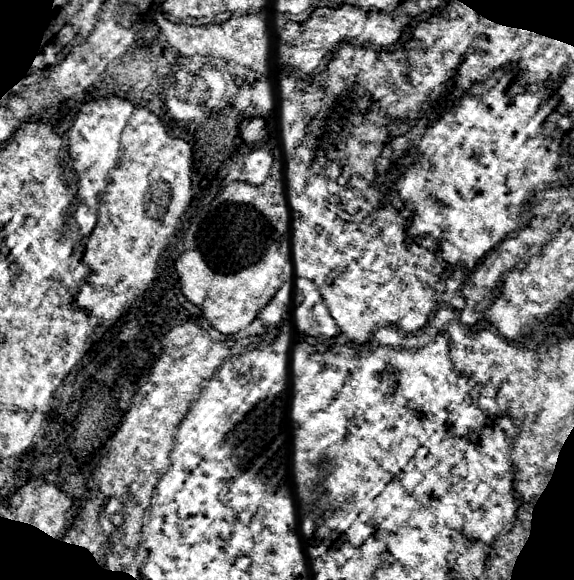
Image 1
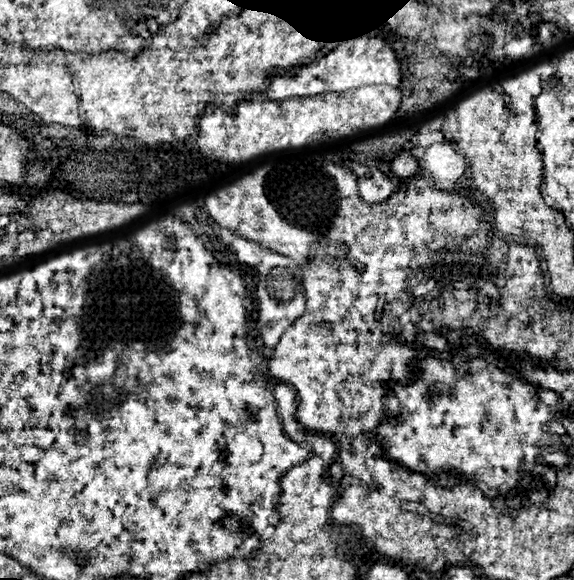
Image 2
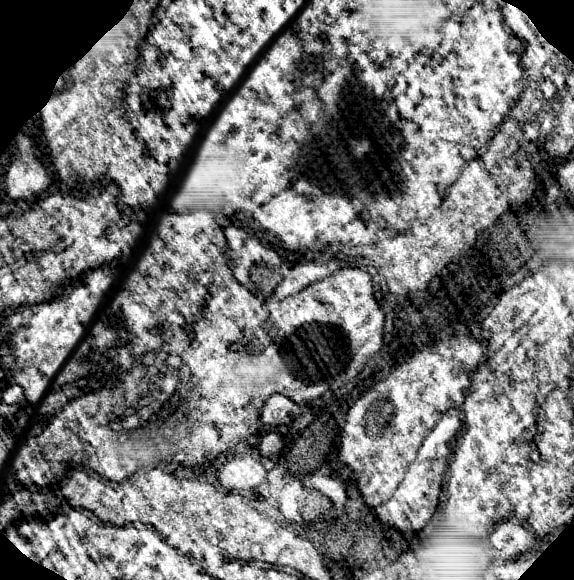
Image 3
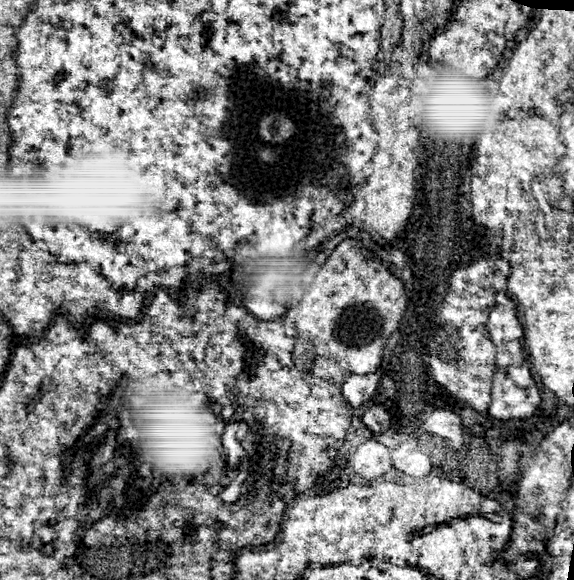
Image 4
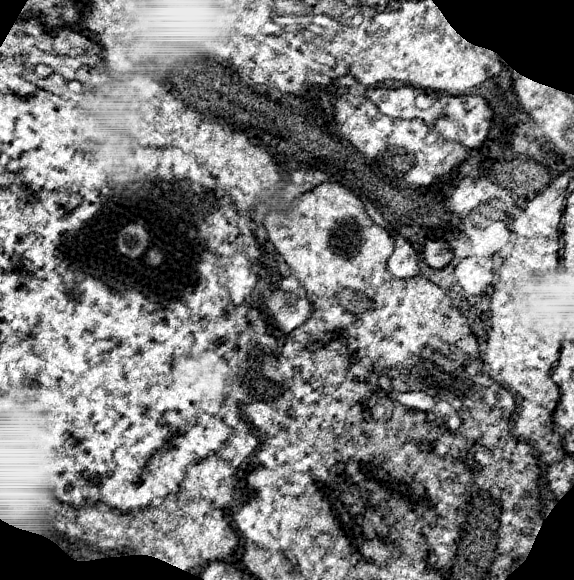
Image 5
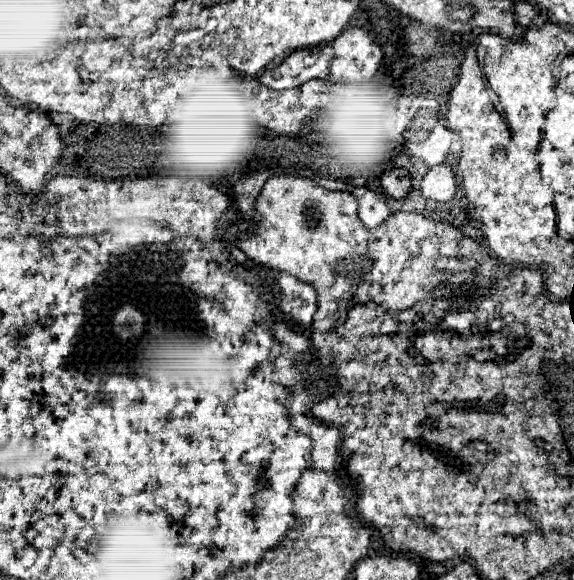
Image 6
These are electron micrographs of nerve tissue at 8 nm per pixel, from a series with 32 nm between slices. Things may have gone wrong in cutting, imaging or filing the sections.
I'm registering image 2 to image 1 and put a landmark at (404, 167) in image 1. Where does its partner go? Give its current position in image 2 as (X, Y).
(447, 353)

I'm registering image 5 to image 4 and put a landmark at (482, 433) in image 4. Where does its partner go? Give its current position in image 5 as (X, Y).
(492, 162)

